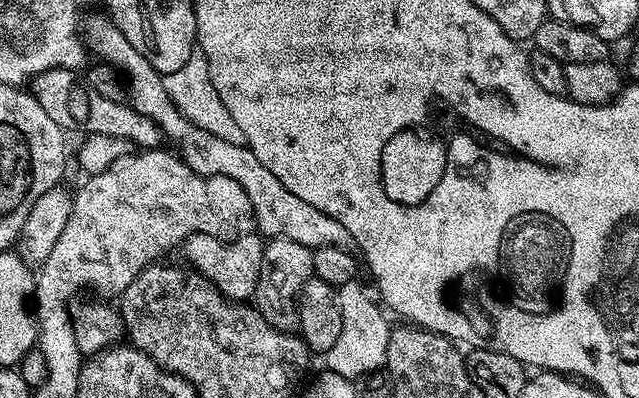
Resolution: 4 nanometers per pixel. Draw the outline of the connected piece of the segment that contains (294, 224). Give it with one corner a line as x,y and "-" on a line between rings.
106,17
89,18
85,22
85,44
94,55
100,54
103,57
100,59
106,65
114,66
123,75
129,87
130,105
134,106
137,112
141,112
141,116
149,116
149,120
156,122
168,143
179,142
178,153
183,163
193,168
193,172
208,176
220,174
237,180
237,184
245,188
249,196
249,204
253,204
255,225
264,239
284,238
310,248
336,246
345,250
352,245
349,232
345,232
345,228
337,224
337,220
313,208
313,204
301,200
301,196
293,196
293,192
289,192
289,188
285,188
285,184
281,184
281,180
277,180
277,176
273,176
273,172
269,172
269,168
265,168
265,164
261,164
261,160
253,156
248,146
229,144
229,140
221,140
193,125
176,108
173,100
169,100
165,92
163,74
155,70
153,64
149,64
149,60
145,60
145,56
141,56
141,52
137,52
133,44
129,44
129,40
125,40
125,36
114,26
114,23

